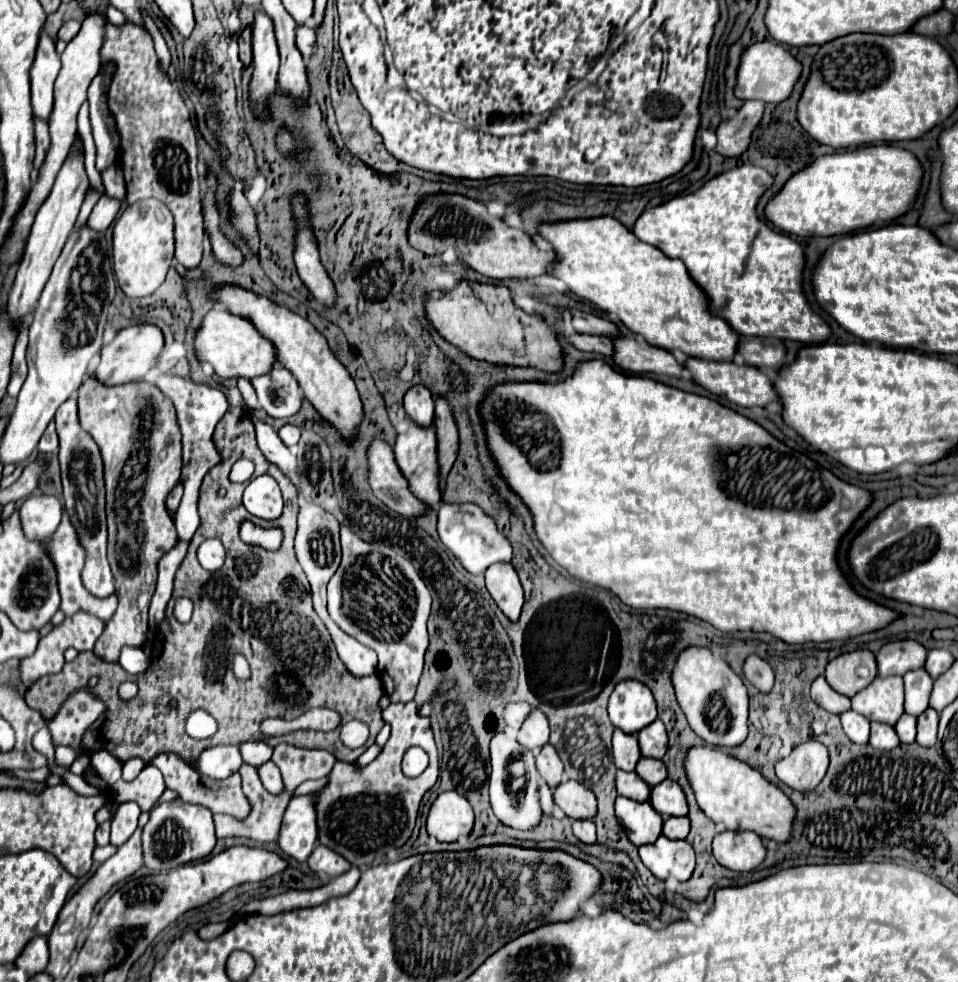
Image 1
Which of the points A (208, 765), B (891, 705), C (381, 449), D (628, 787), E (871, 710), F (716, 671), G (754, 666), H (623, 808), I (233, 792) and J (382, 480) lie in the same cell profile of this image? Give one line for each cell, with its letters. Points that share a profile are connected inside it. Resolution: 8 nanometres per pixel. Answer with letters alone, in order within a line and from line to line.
A
B E
C J
D
F
G
H
I

